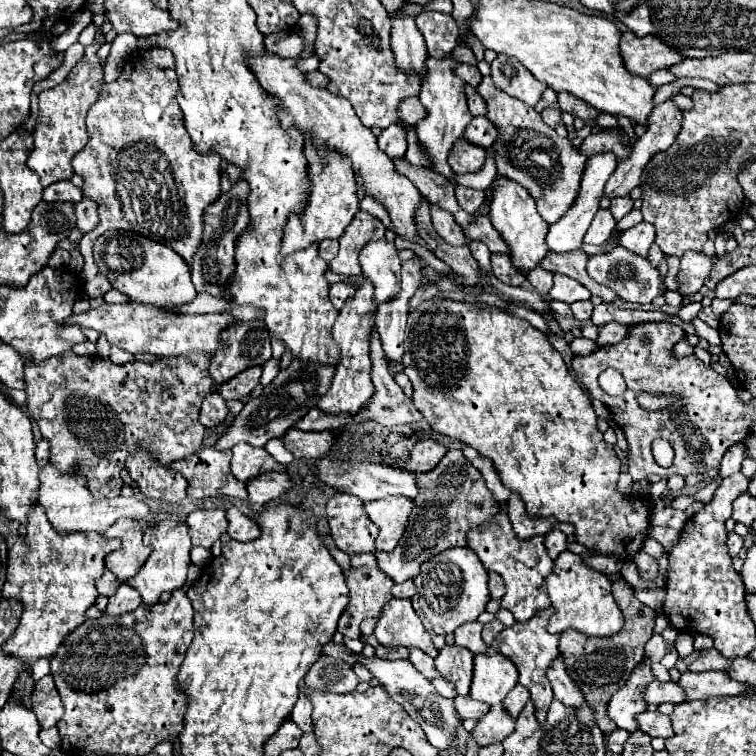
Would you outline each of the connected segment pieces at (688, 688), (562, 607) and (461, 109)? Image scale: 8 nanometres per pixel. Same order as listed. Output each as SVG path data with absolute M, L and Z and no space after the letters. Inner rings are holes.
M683 672L679 684L687 692L687 700L707 700L709 696L749 694L749 686L729 678L725 672Z
M569 550L561 552L555 560L553 572L547 576L545 582L549 588L551 604L555 608L547 626L551 634L559 634L567 628L575 628L589 636L611 636L621 630L623 612L613 600L609 576L587 566L579 554L573 554Z
M445 56L441 60L427 58L425 66L427 68L425 68L425 78L423 78L423 84L421 84L419 100L427 108L427 118L421 120L415 126L415 130L417 130L417 136L421 140L421 146L425 148L427 156L433 162L433 170L437 174L445 176L453 186L457 186L455 174L453 174L453 170L447 164L447 154L449 154L449 148L453 146L453 142L463 136L465 126L473 118L469 108L467 108L467 104L465 104L465 80L461 80L455 74L455 68L459 66L459 62L455 58L451 58L451 56Z

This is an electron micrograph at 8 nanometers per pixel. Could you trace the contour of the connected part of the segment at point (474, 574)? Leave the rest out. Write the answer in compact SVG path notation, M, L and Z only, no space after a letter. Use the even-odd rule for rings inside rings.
M451 548L449 552L433 556L425 564L421 564L421 572L413 578L413 582L419 592L421 610L431 622L435 634L445 636L461 624L477 620L477 616L485 610L485 604L489 602L489 572L471 548Z

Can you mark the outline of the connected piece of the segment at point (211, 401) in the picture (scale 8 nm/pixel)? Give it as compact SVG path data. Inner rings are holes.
M215 390L211 394L205 396L203 404L201 404L201 412L199 412L199 422L205 426L205 428L213 428L217 426L219 422L223 422L227 416L227 406L225 406L225 400L223 396Z

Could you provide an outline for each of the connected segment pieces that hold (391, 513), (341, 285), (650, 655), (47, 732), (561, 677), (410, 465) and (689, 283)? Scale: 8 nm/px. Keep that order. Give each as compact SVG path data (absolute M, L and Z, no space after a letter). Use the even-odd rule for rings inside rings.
M389 496L383 500L365 502L365 512L379 526L379 536L375 542L377 550L391 552L399 544L401 536L405 534L411 510L413 500L401 496Z
M337 282L337 284L331 284L329 298L331 298L333 306L339 310L339 308L345 304L345 300L347 300L349 296L353 296L353 294L355 294L355 288L353 288L351 282Z
M653 634L651 640L647 642L645 646L645 664L653 664L653 662L659 662L665 654L669 652L669 644L663 640L663 636L659 634Z
M56 726L49 729L42 729L39 737L48 748L55 749L61 745L61 737Z
M557 656L557 660L547 668L547 678L549 678L551 686L553 686L555 698L561 700L563 704L579 706L583 702L583 694L577 688L577 684L571 680L561 656Z
M421 440L413 446L413 450L405 462L391 460L383 452L379 452L379 456L381 456L381 462L387 466L397 464L399 470L407 470L407 472L417 474L417 472L429 472L429 468L435 468L437 460L441 460L445 456L445 452L447 452L447 448L443 444L439 444L437 440Z
M685 252L683 258L681 258L681 272L679 272L679 278L677 278L677 280L679 280L679 292L681 292L683 296L685 296L685 294L697 294L697 292L701 290L705 278L709 276L715 260L717 260L717 254L715 254L715 258L711 258L711 256L703 254L703 252Z

